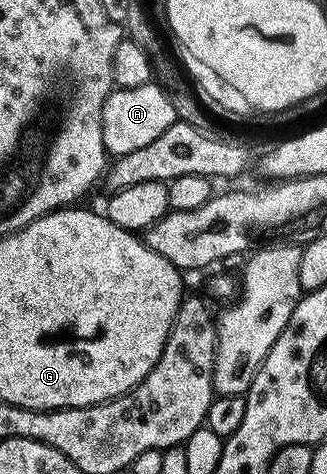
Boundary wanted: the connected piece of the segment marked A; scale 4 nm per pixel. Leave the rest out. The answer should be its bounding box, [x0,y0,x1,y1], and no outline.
[103,82,178,158]

